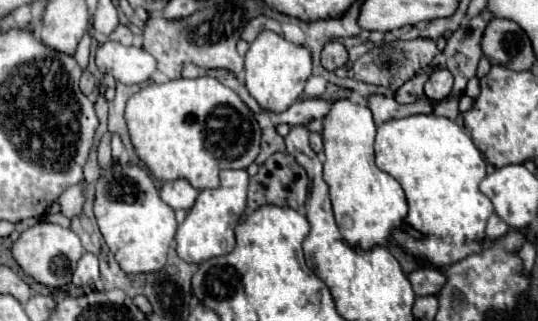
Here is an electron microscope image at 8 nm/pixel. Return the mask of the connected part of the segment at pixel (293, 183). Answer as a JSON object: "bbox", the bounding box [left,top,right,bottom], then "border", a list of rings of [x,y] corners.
{"bbox":[247,153,309,213],"border":[[[273,153],[249,181],[247,209],[255,211],[257,207],[263,207],[263,205],[277,205],[277,207],[291,207],[291,209],[303,213],[307,191],[309,191],[309,177],[305,173],[305,169],[293,159],[293,155]]]}

